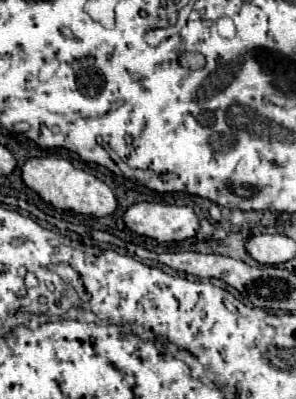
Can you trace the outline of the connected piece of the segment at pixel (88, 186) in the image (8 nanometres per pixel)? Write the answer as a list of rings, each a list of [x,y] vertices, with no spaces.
[[[44,156],[44,158],[26,160],[22,166],[22,180],[44,202],[60,210],[72,210],[72,212],[88,214],[88,216],[108,216],[116,210],[116,198],[104,182],[100,182],[96,176],[84,170],[74,168],[68,160],[62,160],[62,158]]]

